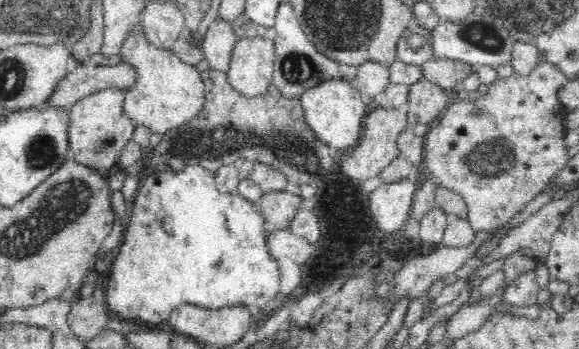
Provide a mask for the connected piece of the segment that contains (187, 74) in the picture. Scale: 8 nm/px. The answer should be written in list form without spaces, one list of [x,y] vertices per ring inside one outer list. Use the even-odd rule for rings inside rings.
[[[131,29],[119,47],[119,58],[134,70],[132,85],[123,88],[123,113],[135,124],[143,124],[158,136],[174,130],[195,118],[203,108],[204,86],[200,71],[175,55],[171,48],[159,48],[151,43],[145,31]]]

